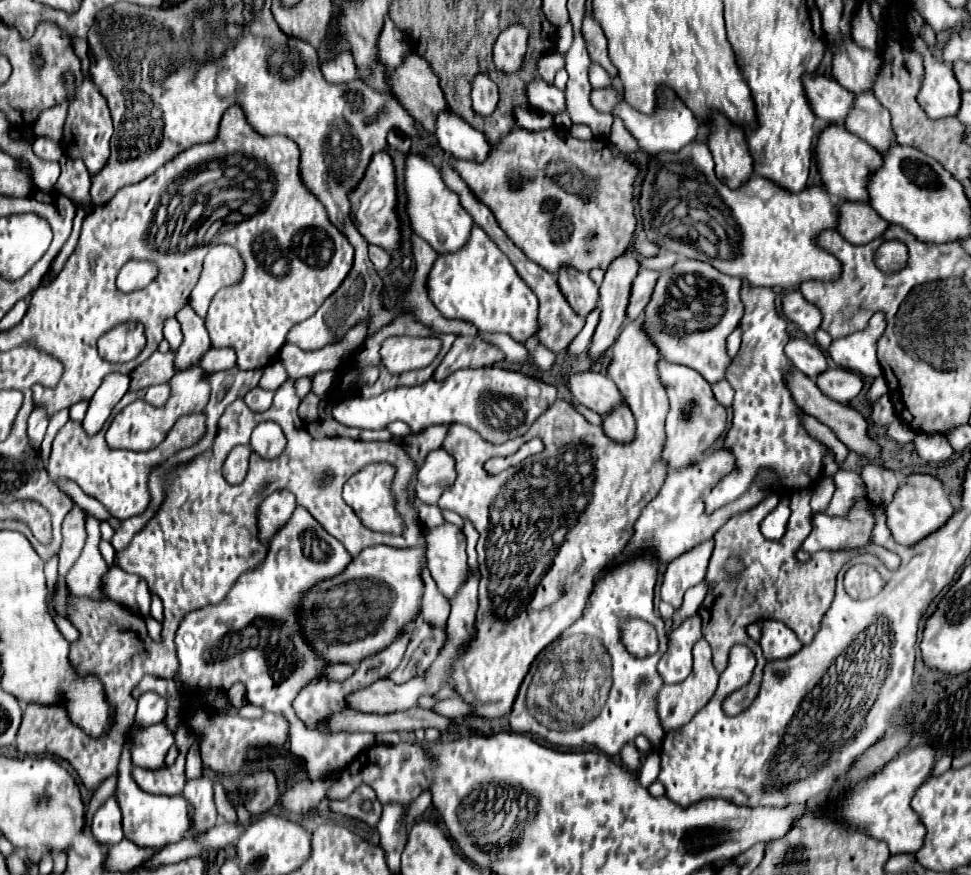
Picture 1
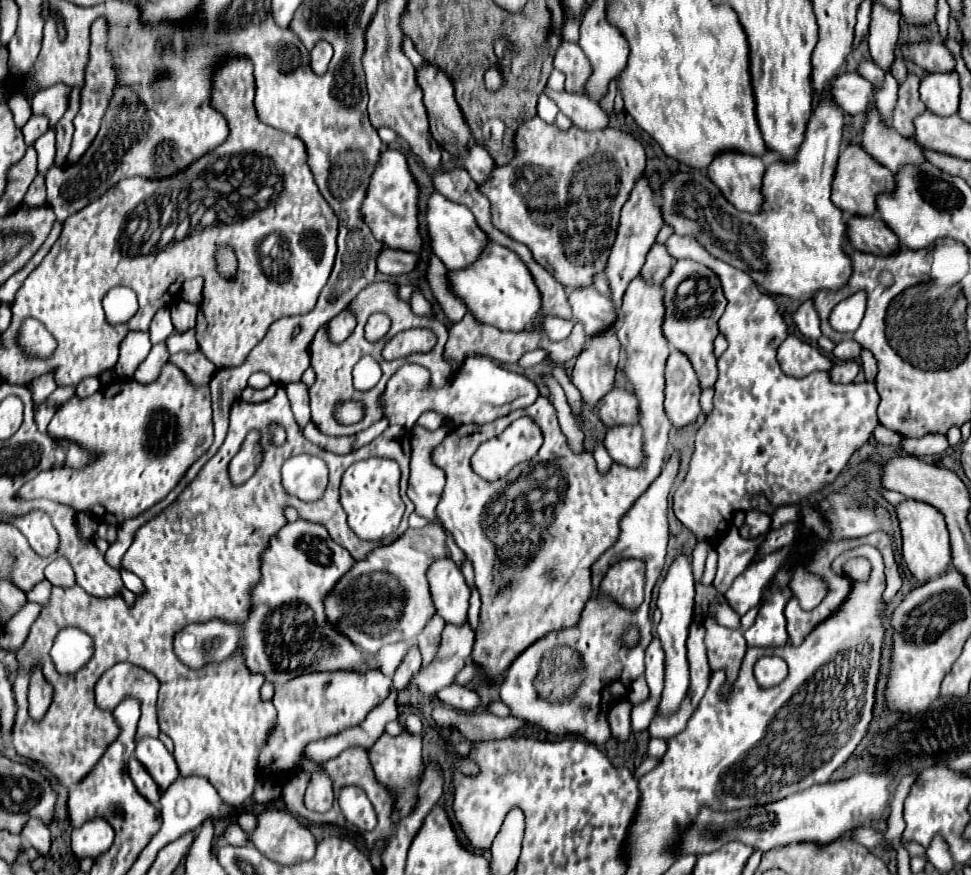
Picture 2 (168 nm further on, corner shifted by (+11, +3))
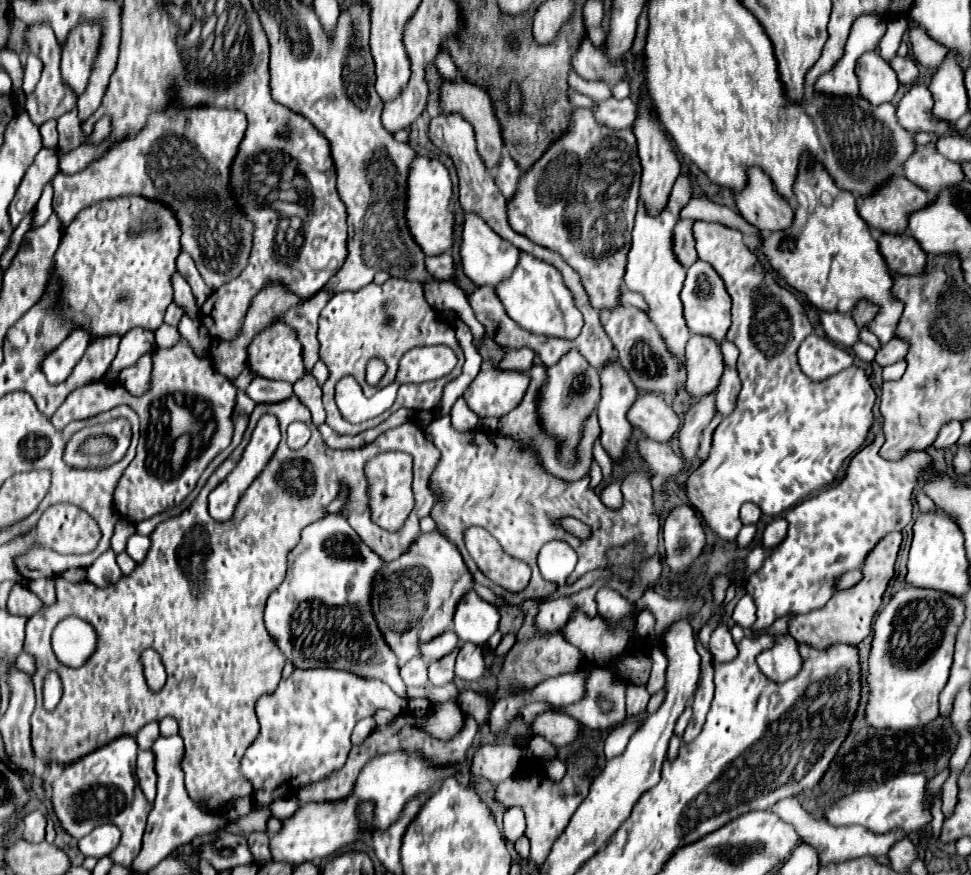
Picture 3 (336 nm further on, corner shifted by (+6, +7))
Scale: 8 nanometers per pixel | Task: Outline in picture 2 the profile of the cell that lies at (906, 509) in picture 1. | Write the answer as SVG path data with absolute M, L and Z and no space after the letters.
M907 500L897 506L897 516L901 522L901 534L903 534L903 558L913 578L917 582L927 582L935 576L945 574L951 562L951 546L949 546L949 532L945 528L943 514L935 510L931 504Z

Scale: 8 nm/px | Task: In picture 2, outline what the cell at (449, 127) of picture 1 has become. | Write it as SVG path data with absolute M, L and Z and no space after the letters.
M471 146L465 168L477 184L483 184L483 182L487 182L487 178L491 178L491 170L495 170L495 160L489 156L489 152L485 148Z

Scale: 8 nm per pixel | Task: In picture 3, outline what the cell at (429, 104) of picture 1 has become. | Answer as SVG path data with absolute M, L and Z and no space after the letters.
M446 78L444 84L440 86L440 110L442 110L442 114L460 114L462 118L466 118L466 122L472 124L474 134L476 134L478 154L480 154L482 162L486 164L486 168L490 172L494 172L496 162L500 160L500 154L504 150L504 142L502 142L500 126L496 122L492 102L490 102L488 94L480 86L474 86L474 84L468 84L468 82L456 82L456 80Z

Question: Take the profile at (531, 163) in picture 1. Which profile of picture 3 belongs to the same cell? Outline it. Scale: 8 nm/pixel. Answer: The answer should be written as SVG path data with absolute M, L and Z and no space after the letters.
M572 108L568 130L562 132L548 150L534 162L534 166L522 172L518 180L516 194L508 200L508 224L514 232L524 234L532 242L558 252L568 266L572 266L582 280L582 286L590 298L590 304L600 308L612 308L618 304L620 284L624 276L624 262L630 250L630 234L638 204L638 184L640 184L640 160L636 154L636 136L632 128L610 130L596 124L590 110Z

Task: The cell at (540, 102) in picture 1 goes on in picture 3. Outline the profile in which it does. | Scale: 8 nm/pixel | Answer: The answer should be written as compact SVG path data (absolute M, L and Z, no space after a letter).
M608 98L604 102L598 102L592 108L592 114L598 124L608 126L610 130L622 130L622 128L628 128L634 124L636 106L632 104L630 98L624 98L624 100Z

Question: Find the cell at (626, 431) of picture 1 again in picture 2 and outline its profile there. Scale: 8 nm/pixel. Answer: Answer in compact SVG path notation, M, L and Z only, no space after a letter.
M615 426L605 436L609 456L623 466L635 468L643 464L643 430L641 426Z

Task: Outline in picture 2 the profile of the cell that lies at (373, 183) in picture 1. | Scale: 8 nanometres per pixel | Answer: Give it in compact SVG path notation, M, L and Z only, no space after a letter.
M387 150L381 156L381 160L371 176L367 198L363 202L365 222L369 224L369 228L373 230L377 240L385 242L389 248L395 248L395 250L421 252L423 234L419 230L419 220L417 220L419 194L421 194L421 188L409 170L407 158L399 150Z

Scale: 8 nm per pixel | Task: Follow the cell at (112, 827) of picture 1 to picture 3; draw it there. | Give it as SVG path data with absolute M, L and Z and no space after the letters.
M100 824L78 842L78 850L84 856L102 858L108 856L118 846L118 842L120 842L120 830L116 830L116 826L112 824Z

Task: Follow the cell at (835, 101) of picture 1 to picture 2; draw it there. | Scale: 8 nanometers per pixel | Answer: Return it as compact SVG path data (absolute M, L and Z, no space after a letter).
M845 72L831 82L831 96L843 108L845 114L859 114L867 112L869 104L873 102L875 86L861 78L857 72Z

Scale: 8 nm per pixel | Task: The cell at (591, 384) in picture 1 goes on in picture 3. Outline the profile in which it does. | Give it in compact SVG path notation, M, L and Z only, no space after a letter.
M638 394L630 410L626 412L628 422L642 430L646 436L658 442L668 442L676 436L680 428L680 418L658 394Z

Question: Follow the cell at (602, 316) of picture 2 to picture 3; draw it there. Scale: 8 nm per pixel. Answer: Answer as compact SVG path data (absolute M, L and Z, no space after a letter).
M634 306L604 308L600 310L600 322L638 390L674 394L684 386L684 366L678 368L676 362L672 362L672 356L668 354L668 350L664 350L664 342L660 342L660 334L652 326L644 310Z

